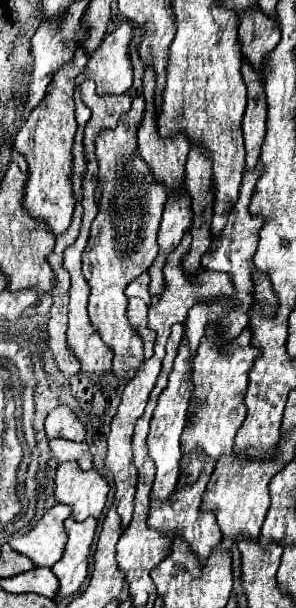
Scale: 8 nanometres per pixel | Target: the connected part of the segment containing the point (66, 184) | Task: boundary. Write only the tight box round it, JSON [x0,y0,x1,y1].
[16,50,88,236]

